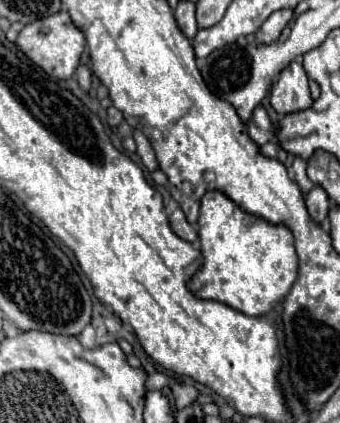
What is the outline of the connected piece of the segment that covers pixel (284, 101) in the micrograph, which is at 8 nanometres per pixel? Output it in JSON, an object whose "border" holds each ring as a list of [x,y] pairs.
{"border":[[[293,60],[281,70],[277,84],[271,88],[271,106],[279,114],[305,110],[313,104],[309,96],[309,78],[301,60]]]}

